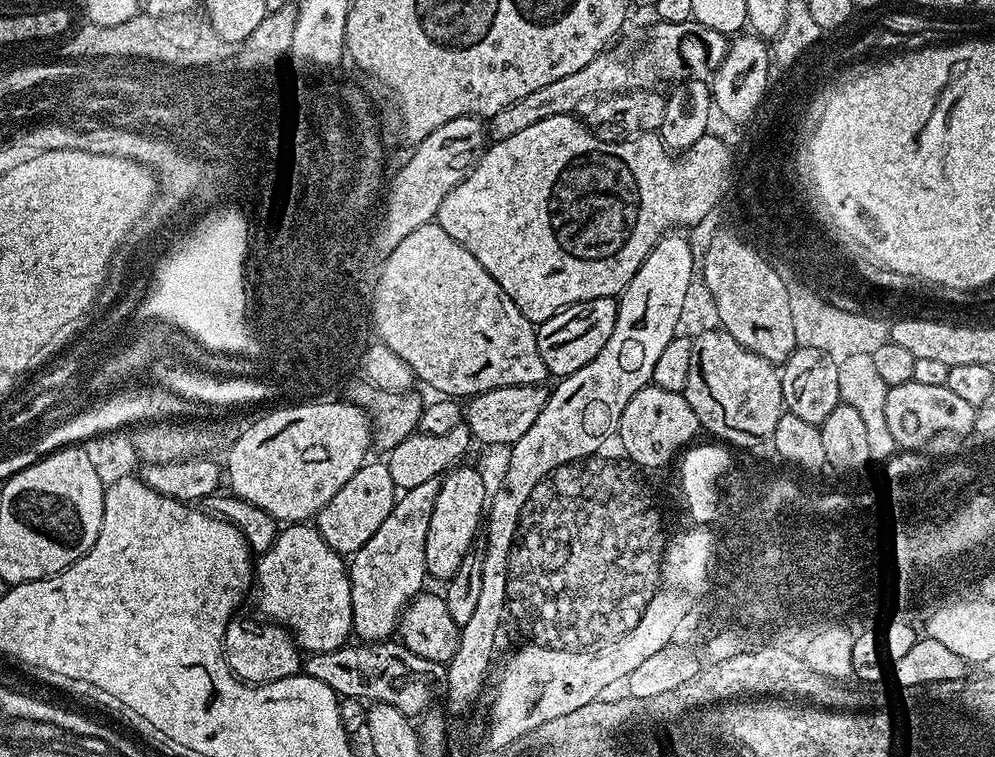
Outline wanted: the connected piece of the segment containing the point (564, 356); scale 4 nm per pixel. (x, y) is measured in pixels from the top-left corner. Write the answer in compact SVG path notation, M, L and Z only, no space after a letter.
M611 296L590 298L554 313L536 328L538 354L542 354L542 362L546 362L553 377L563 378L574 374L574 370L582 370L582 366L586 366L586 362L593 360L598 350L606 346L606 338L610 338L614 330L616 306L617 301Z

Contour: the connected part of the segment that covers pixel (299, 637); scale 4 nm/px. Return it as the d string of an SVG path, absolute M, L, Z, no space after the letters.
M292 522L281 527L276 541L267 552L259 553L254 564L254 597L260 603L261 617L284 625L297 645L305 653L334 651L347 645L352 635L352 599L345 557L341 556L322 538L322 534L311 523Z

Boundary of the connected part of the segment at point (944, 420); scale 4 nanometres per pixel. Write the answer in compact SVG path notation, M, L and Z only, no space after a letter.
M914 379L902 386L888 389L886 394L886 423L890 425L890 434L894 438L897 449L927 449L927 444L935 436L964 436L971 433L976 426L977 405L965 402L959 394L954 394L947 384L942 386L926 386L925 383L916 382Z

